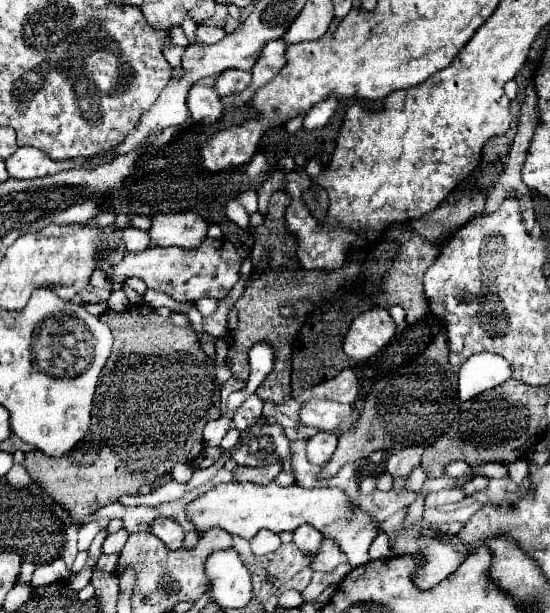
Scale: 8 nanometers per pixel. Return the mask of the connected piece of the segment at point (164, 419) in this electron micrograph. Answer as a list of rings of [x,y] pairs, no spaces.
[[[144,304],[128,306],[122,312],[106,310],[98,318],[110,326],[114,348],[98,378],[88,434],[60,458],[32,450],[24,462],[34,484],[62,506],[74,524],[80,524],[98,508],[116,502],[124,494],[138,494],[144,484],[152,484],[158,476],[170,472],[176,462],[192,464],[204,448],[204,426],[220,418],[220,384],[216,380],[214,362],[204,354],[190,328],[174,328],[166,318],[152,314]]]

